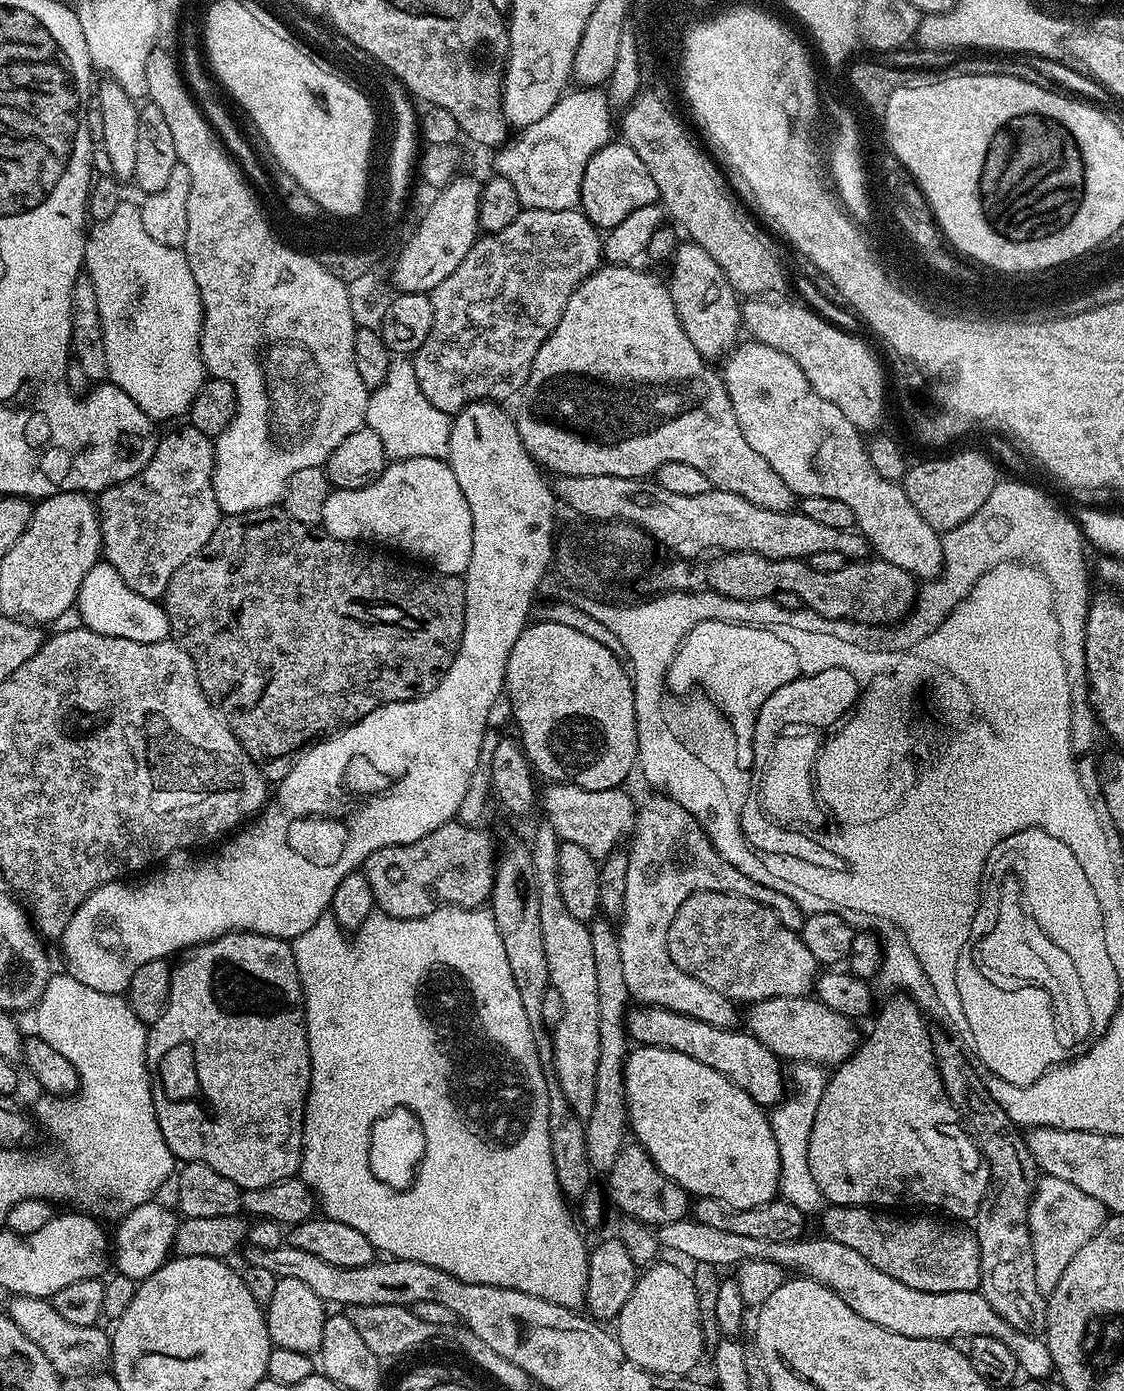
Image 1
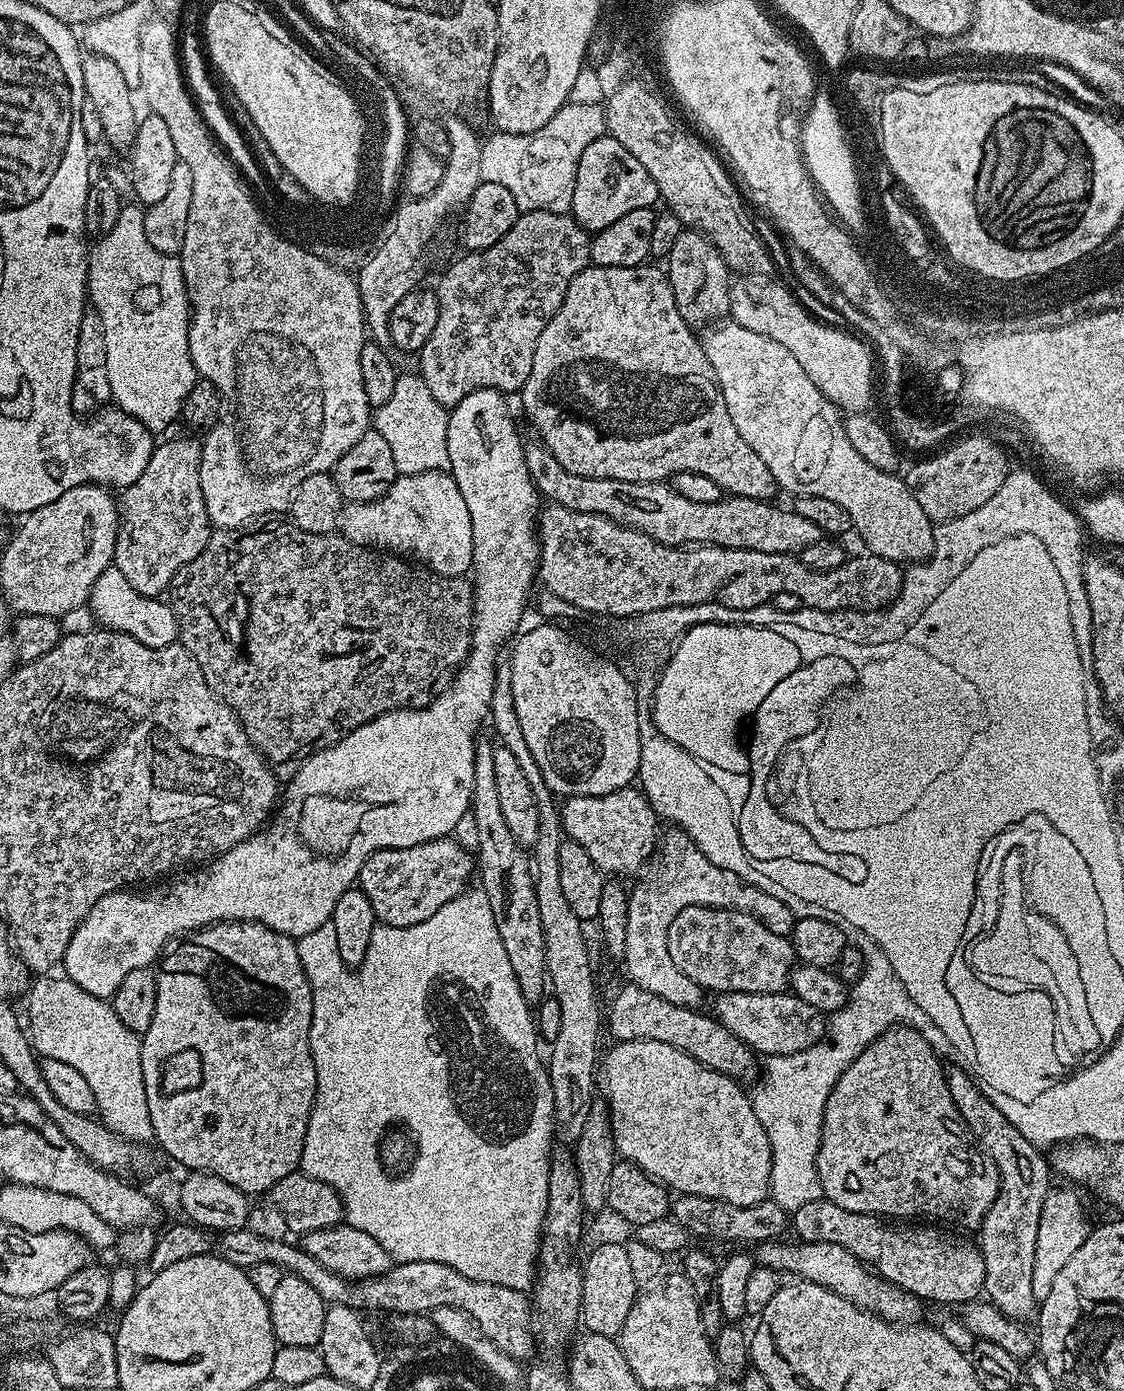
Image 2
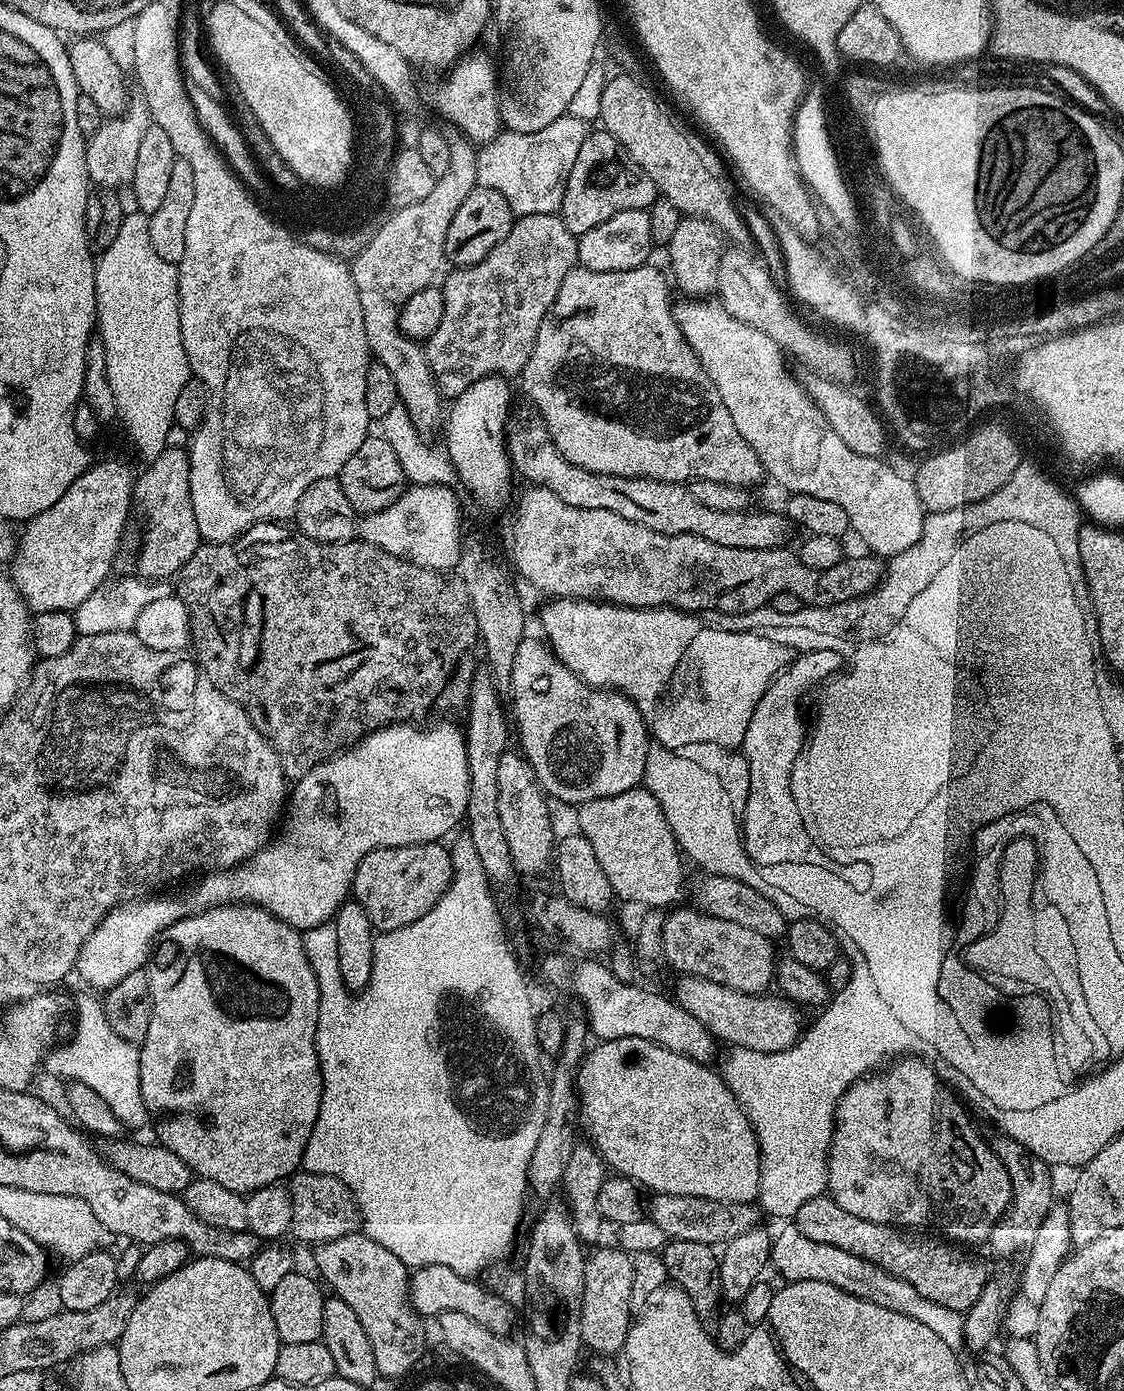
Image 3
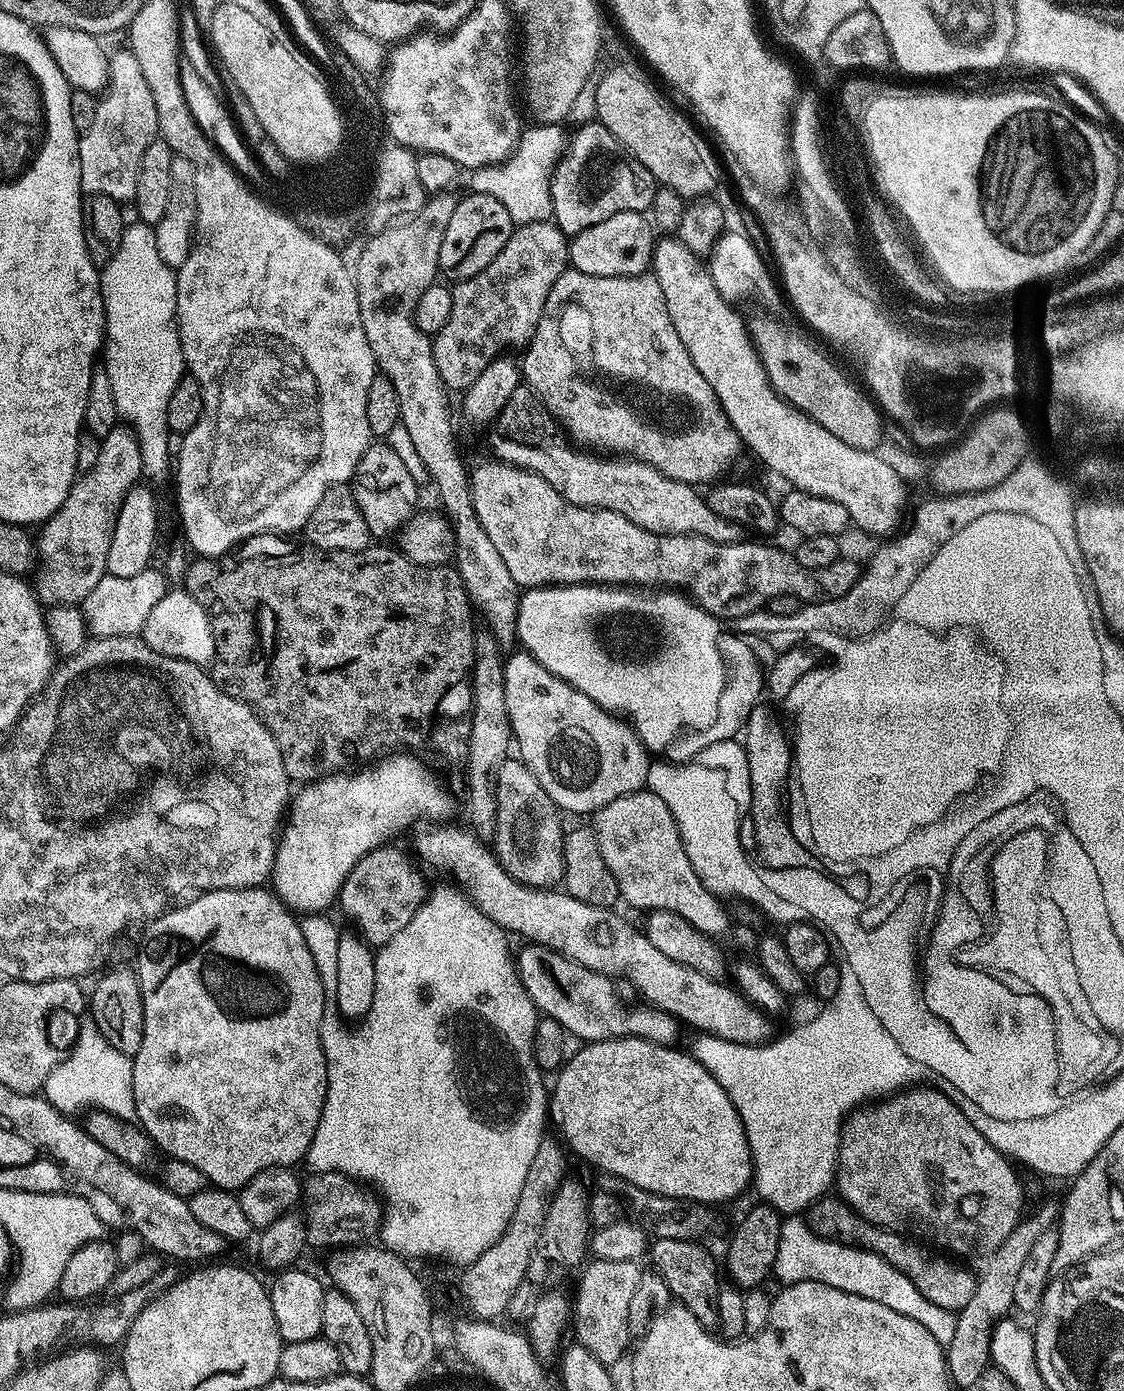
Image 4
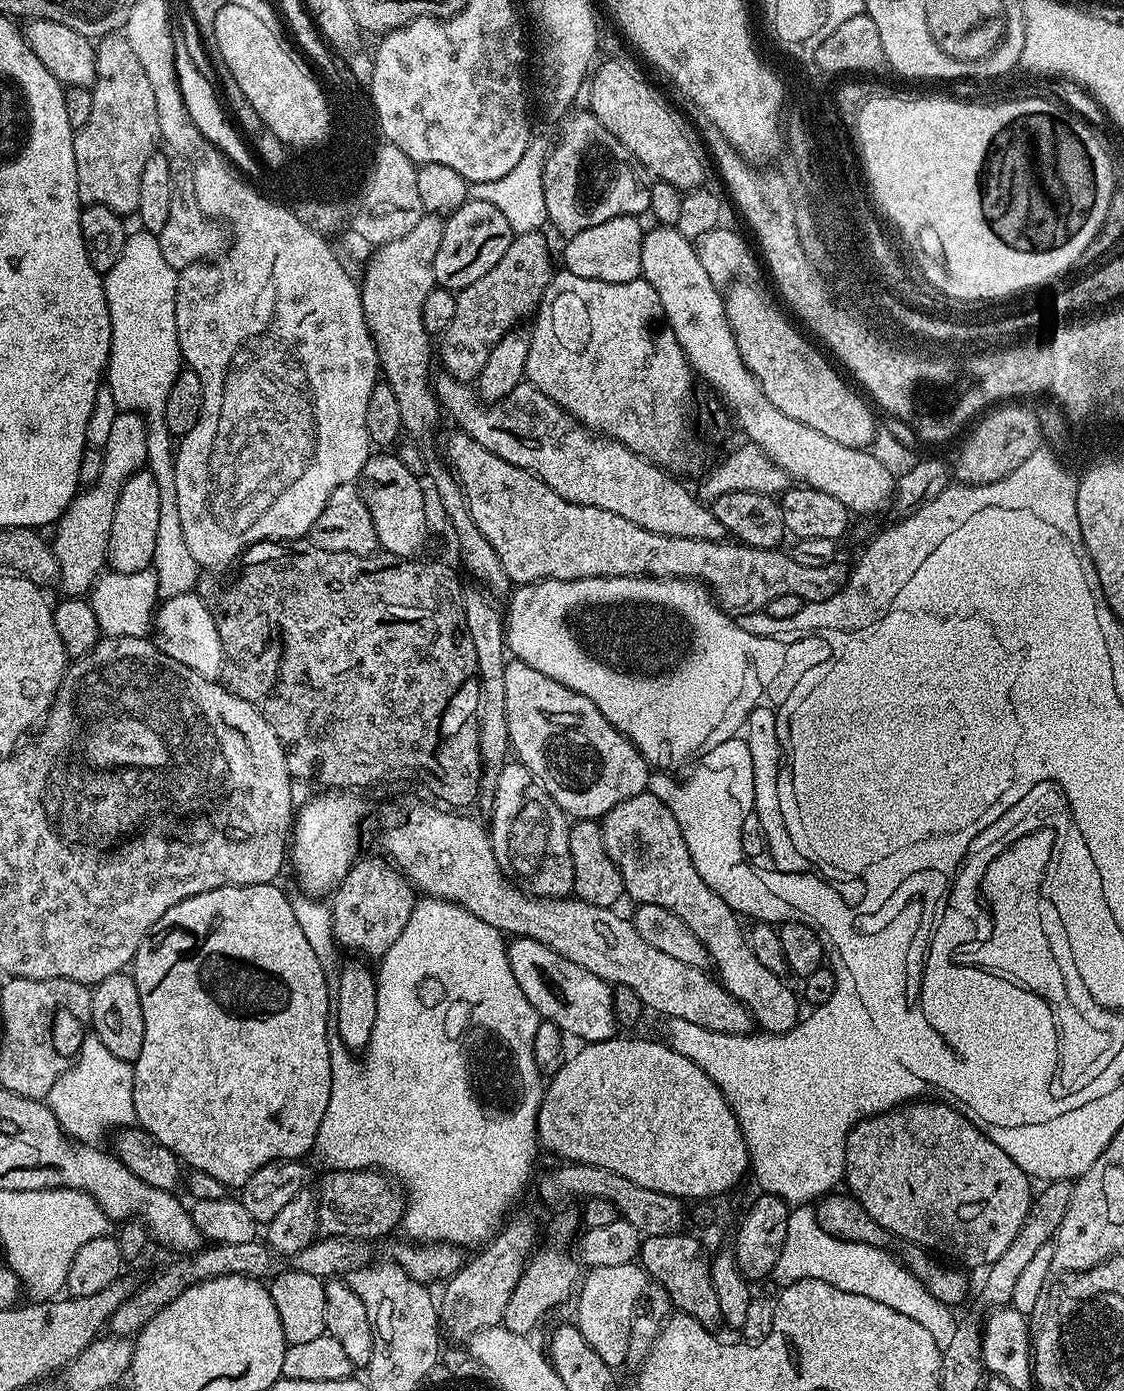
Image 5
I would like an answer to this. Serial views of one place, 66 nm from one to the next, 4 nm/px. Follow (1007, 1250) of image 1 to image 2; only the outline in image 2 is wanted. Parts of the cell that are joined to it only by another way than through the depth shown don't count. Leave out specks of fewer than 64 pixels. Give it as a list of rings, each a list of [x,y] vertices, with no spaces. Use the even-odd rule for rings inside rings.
[[[951,1067],[946,1075],[954,1106],[958,1106],[962,1118],[968,1123],[972,1139],[979,1143],[984,1155],[1000,1175],[998,1198],[994,1198],[990,1210],[986,1210],[986,1218],[978,1229],[978,1247],[986,1262],[984,1292],[999,1312],[1014,1321],[1024,1322],[1038,1308],[1034,1298],[1034,1250],[1038,1242],[1038,1218],[1042,1214],[1042,1202],[1046,1202],[1050,1191],[1048,1158],[1041,1149],[1035,1148],[1026,1138],[1022,1138],[1022,1134],[1018,1134],[1014,1122],[1010,1122],[1010,1118],[998,1110],[996,1100],[971,1075],[968,1077],[962,1069]]]

